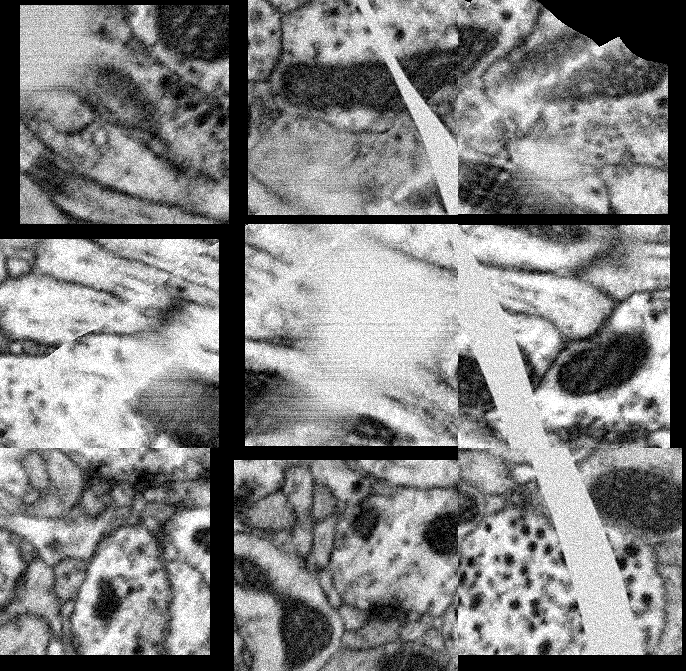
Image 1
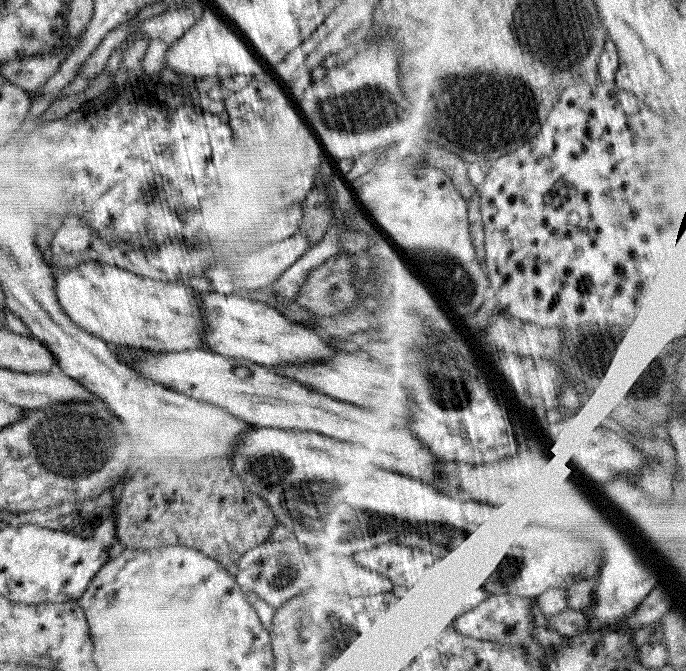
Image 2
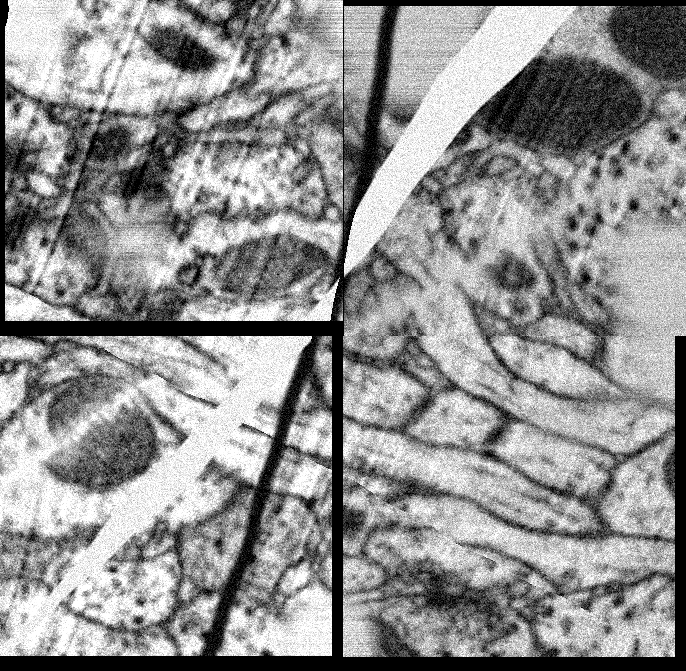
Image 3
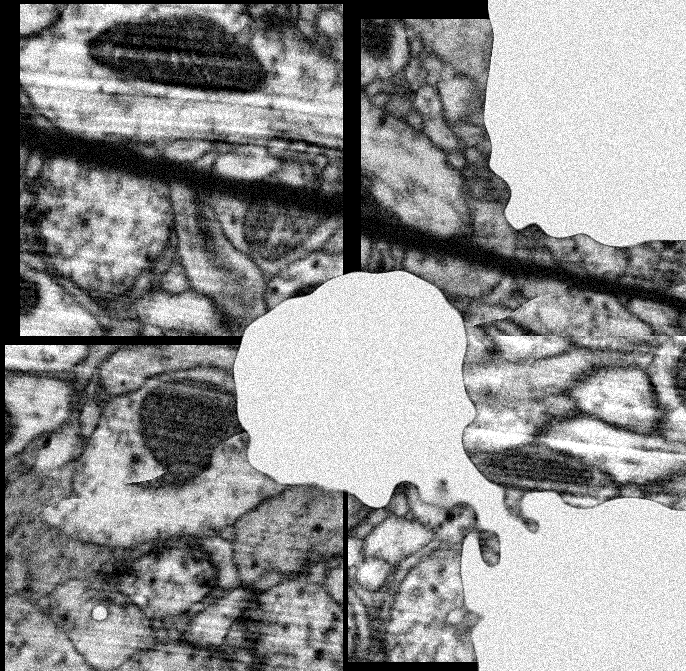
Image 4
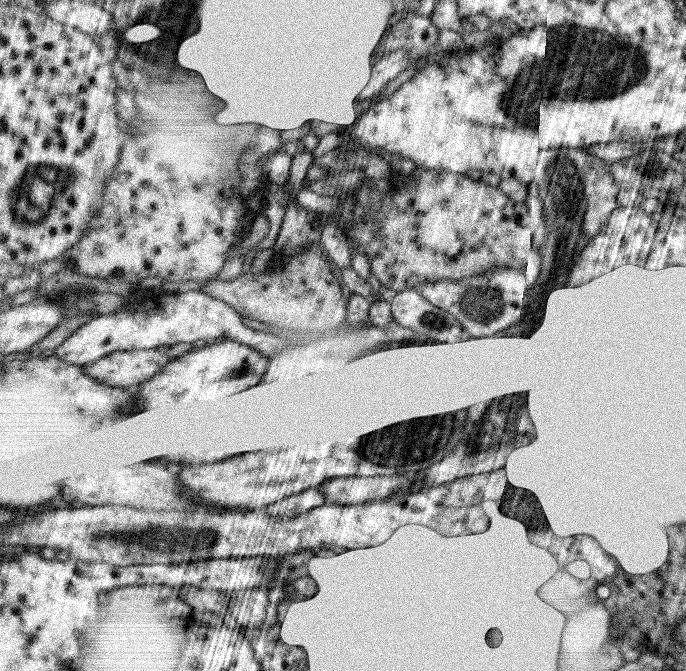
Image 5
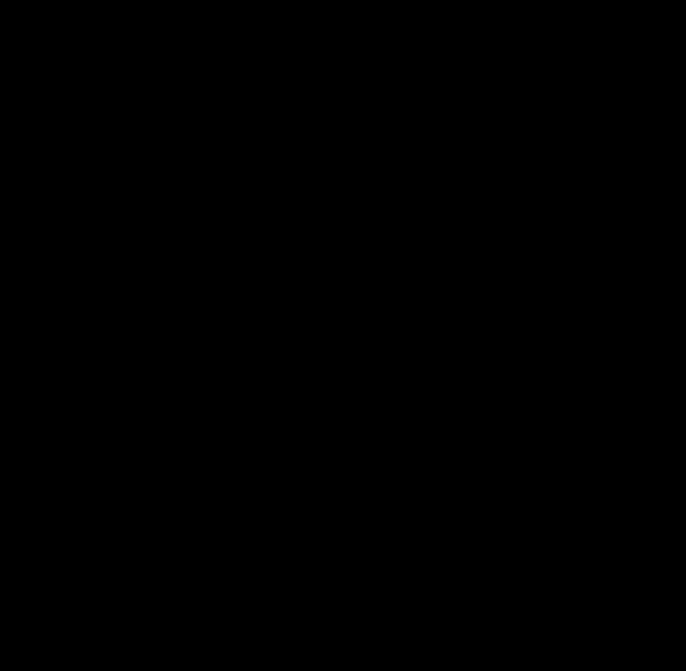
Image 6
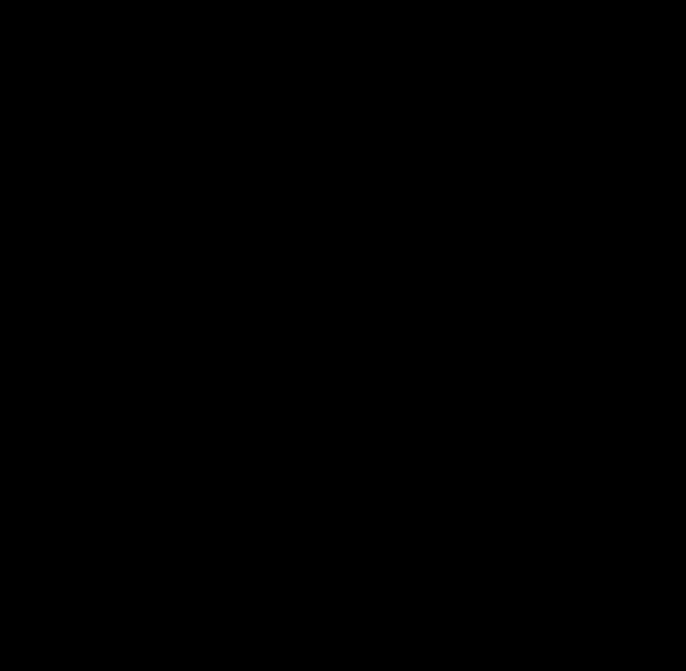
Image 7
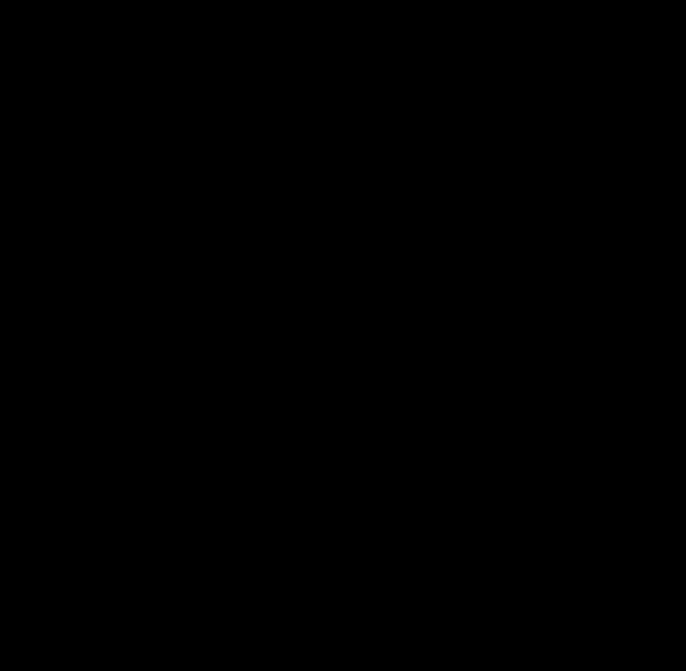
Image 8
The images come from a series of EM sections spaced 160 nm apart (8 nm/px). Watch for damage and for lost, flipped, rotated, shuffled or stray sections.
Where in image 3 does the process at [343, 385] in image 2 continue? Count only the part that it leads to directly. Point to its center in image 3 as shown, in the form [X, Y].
[453, 418]

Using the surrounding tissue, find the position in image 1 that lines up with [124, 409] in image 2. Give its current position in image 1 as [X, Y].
[173, 248]

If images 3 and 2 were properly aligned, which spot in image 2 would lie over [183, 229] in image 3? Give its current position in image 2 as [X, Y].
[96, 204]

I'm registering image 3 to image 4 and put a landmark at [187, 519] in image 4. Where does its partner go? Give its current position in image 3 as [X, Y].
[152, 537]

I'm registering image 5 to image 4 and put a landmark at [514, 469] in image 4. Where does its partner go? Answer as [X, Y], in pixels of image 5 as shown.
[172, 540]

